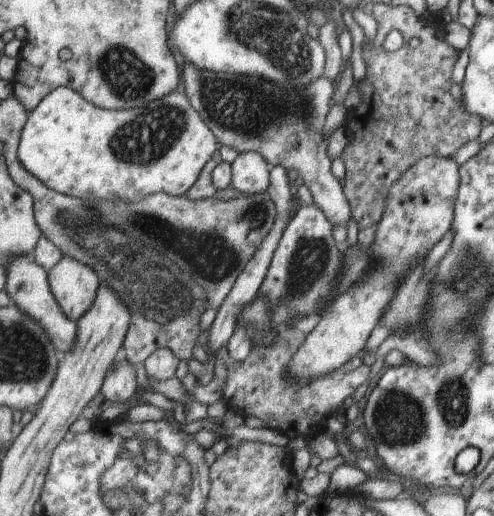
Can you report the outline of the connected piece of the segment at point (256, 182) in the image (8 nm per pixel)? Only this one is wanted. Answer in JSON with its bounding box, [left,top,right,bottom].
[230,152,267,193]

